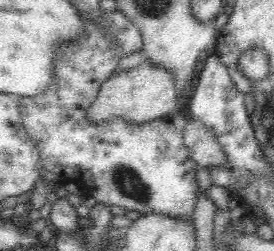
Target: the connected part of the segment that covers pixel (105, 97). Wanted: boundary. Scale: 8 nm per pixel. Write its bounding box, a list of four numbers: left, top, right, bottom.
[87,58,180,124]

